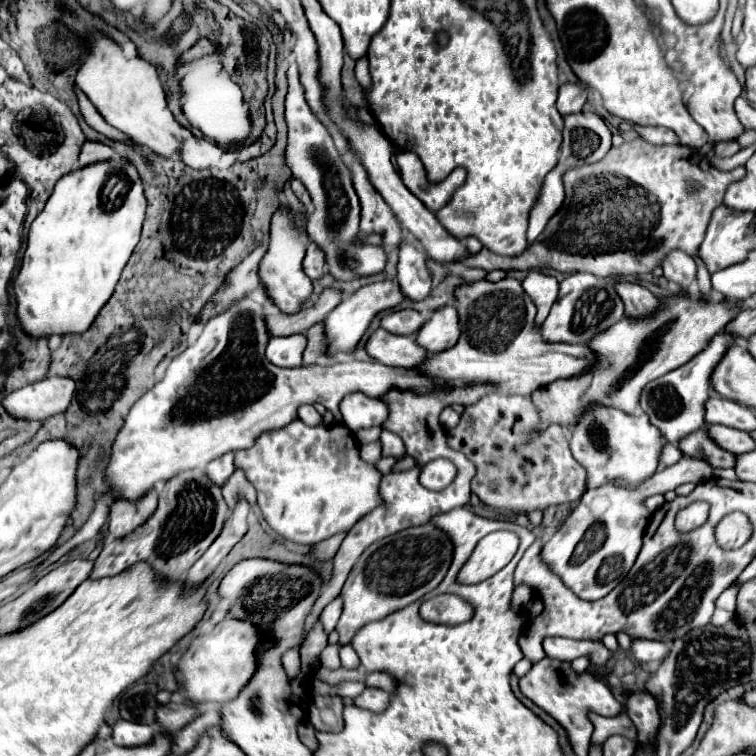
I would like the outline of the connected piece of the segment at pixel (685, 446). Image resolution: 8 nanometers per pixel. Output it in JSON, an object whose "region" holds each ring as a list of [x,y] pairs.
{"region":[[[701,428],[699,432],[689,434],[687,438],[683,438],[679,442],[679,450],[683,452],[683,456],[695,456],[701,460],[707,460],[713,468],[733,468],[735,464],[735,456],[721,450]]]}

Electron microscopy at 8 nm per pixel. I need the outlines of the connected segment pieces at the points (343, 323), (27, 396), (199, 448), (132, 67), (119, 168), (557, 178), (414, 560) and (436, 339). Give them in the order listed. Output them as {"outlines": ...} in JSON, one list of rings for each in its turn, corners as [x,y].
{"outlines":[[[[379,280],[379,282],[373,282],[369,286],[361,286],[359,290],[355,290],[349,298],[345,298],[329,316],[327,316],[327,322],[325,322],[325,328],[327,328],[327,336],[331,336],[331,344],[329,344],[329,350],[327,350],[327,356],[335,356],[339,352],[351,352],[355,348],[355,344],[361,340],[365,328],[369,326],[371,318],[375,314],[379,314],[381,310],[387,310],[387,308],[393,308],[397,306],[399,302],[403,302],[405,296],[399,288],[397,282],[393,280]]],[[[49,376],[41,382],[11,392],[3,400],[3,406],[15,418],[47,420],[49,416],[65,412],[73,400],[73,394],[75,382],[71,378]]],[[[243,298],[229,310],[211,318],[201,336],[193,346],[189,346],[183,354],[171,360],[165,376],[157,382],[145,396],[141,396],[131,412],[123,428],[117,432],[115,444],[111,446],[111,460],[107,462],[105,490],[111,492],[115,500],[139,500],[159,482],[167,482],[175,478],[179,472],[191,468],[205,468],[211,460],[227,454],[249,448],[255,438],[273,428],[281,428],[297,418],[297,406],[319,402],[327,410],[333,412],[335,422],[341,422],[339,402],[351,392],[363,392],[371,398],[385,394],[389,388],[401,390],[417,390],[425,392],[433,382],[419,376],[413,368],[391,368],[379,362],[333,362],[327,366],[299,366],[299,368],[277,368],[265,358],[265,346],[269,342],[269,334],[263,322],[263,306],[253,298]]],[[[95,34],[91,52],[83,56],[83,66],[75,78],[79,90],[95,104],[97,112],[113,128],[127,134],[137,144],[151,148],[159,156],[179,156],[183,144],[183,128],[173,118],[165,102],[165,92],[157,76],[155,66],[141,58],[127,60],[121,46],[109,40],[105,34]]],[[[127,158],[87,164],[87,168],[73,170],[59,178],[59,184],[55,184],[43,212],[31,224],[21,270],[13,282],[17,296],[17,318],[27,334],[39,338],[65,332],[85,332],[91,326],[103,304],[111,298],[121,270],[139,242],[145,210],[147,198],[143,192],[143,182],[135,164]]],[[[549,172],[545,176],[541,194],[537,196],[535,206],[529,212],[529,228],[527,228],[527,240],[533,242],[549,222],[549,218],[559,210],[563,204],[563,182],[559,172]]],[[[423,524],[417,528],[401,530],[393,536],[377,540],[371,544],[357,564],[351,568],[349,578],[341,590],[343,614],[337,624],[337,634],[341,644],[349,644],[363,624],[381,620],[391,612],[405,608],[407,604],[419,600],[421,596],[435,590],[453,560],[451,538],[439,530],[435,524]]],[[[455,306],[437,308],[415,334],[415,342],[429,354],[451,348],[459,338],[459,318]]]]}

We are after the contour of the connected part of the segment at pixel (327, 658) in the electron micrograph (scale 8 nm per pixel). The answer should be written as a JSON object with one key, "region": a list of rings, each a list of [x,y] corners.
{"region":[[[327,646],[323,652],[321,652],[321,664],[327,668],[327,670],[339,670],[341,668],[341,660],[339,660],[339,646]]]}

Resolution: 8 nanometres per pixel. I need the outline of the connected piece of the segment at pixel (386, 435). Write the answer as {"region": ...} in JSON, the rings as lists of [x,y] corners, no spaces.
{"region":[[[383,430],[381,432],[381,444],[383,444],[383,456],[397,456],[399,460],[405,456],[405,444],[399,436],[395,436],[393,432]]]}

